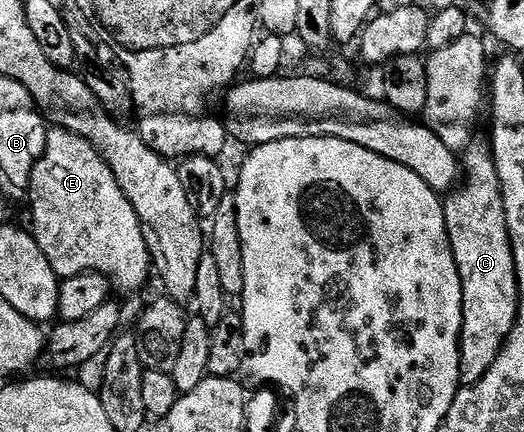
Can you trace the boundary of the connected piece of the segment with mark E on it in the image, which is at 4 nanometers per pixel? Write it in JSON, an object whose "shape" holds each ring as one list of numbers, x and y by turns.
{"shape":[[53,126,45,141,44,152,32,170,26,194,32,202,31,233,61,280,80,275,83,271,96,271,107,277,115,290,117,287,120,291,136,291,147,281,148,275,150,279,152,258,142,237,138,213,134,213,134,205,126,201,126,193,122,193,110,165,106,165,104,158,85,139,70,133,65,127]]}

